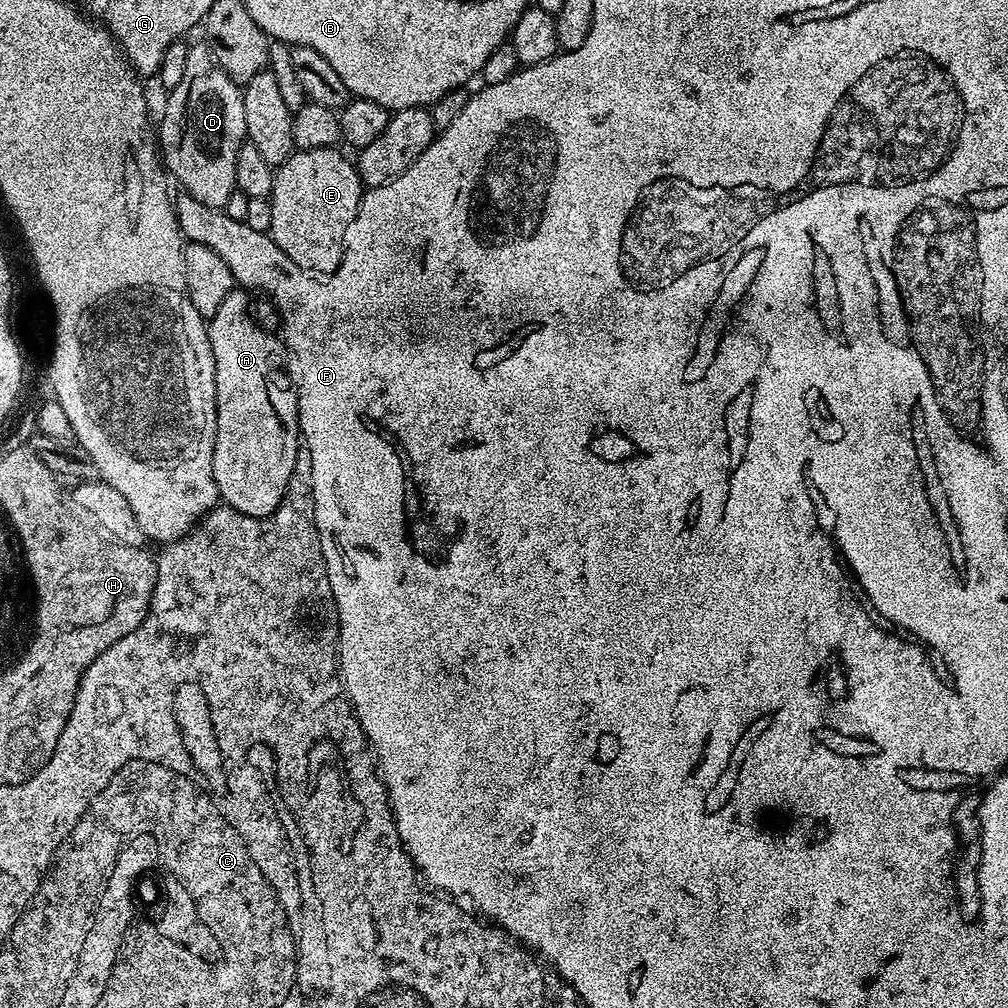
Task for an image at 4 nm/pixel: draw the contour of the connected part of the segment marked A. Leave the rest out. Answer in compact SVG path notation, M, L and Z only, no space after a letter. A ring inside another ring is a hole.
M233 290L230 295L222 302L222 306L218 306L218 310L212 317L210 317L210 323L208 324L208 337L210 338L210 346L212 347L212 353L214 354L214 370L216 371L216 441L214 442L214 482L218 486L218 490L220 491L220 500L223 501L225 505L229 508L233 508L234 510L238 510L242 514L246 514L247 516L268 516L272 513L275 508L277 508L282 502L282 498L286 494L286 490L288 489L288 483L290 482L290 474L294 470L294 462L296 461L296 455L298 454L298 450L302 446L302 437L300 434L300 411L298 410L298 406L296 405L296 385L294 383L293 377L290 375L289 369L288 372L284 369L284 356L286 360L286 349L282 343L281 337L279 335L271 336L270 333L267 332L266 329L263 328L262 325L256 324L256 320L254 317L248 313L248 297L249 293L244 290Z

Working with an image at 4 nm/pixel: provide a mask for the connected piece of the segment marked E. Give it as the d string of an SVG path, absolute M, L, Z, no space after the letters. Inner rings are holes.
M306 148L293 151L286 162L282 162L275 169L272 177L272 195L270 201L273 208L273 220L270 235L274 242L282 248L283 253L302 268L302 270L318 274L331 274L342 262L344 257L344 239L346 226L354 222L358 214L358 206L362 195L360 173L350 159L336 148Z

